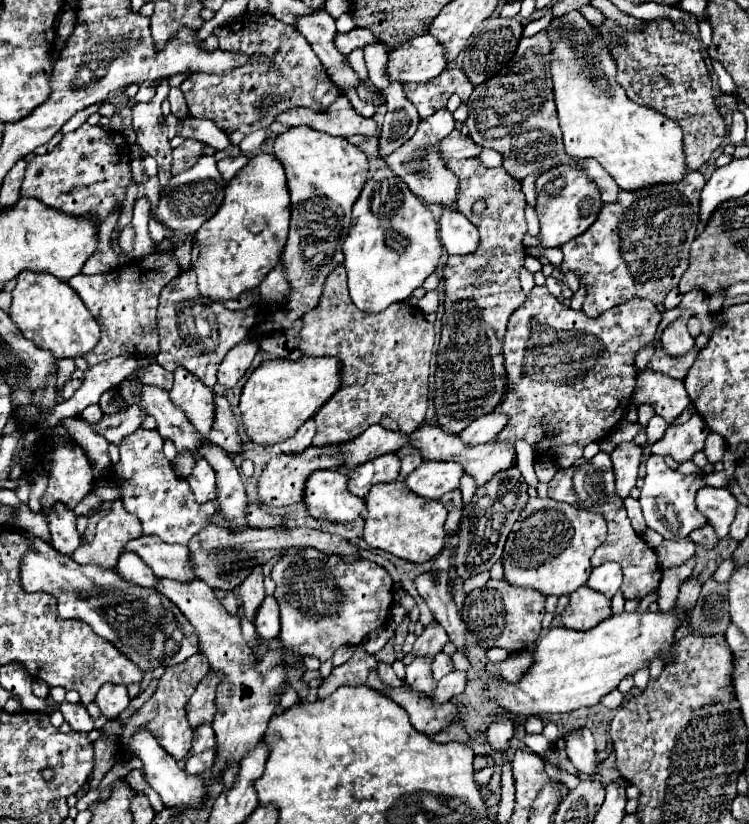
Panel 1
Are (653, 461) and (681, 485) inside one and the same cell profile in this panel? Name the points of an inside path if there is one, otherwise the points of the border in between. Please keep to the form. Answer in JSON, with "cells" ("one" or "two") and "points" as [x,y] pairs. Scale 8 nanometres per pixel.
{"cells":"one","points":[[658,480]]}

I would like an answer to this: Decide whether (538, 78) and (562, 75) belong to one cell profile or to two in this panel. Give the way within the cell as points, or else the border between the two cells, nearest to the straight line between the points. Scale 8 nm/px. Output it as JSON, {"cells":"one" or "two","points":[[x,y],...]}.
{"cells":"two","points":[[545,30],[548,40],[551,42],[550,70],[552,73],[556,112],[565,153],[570,155]]}

